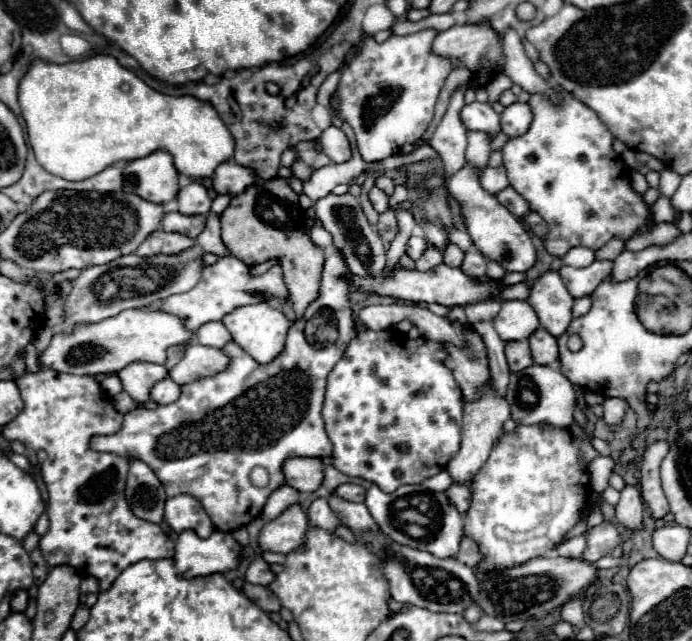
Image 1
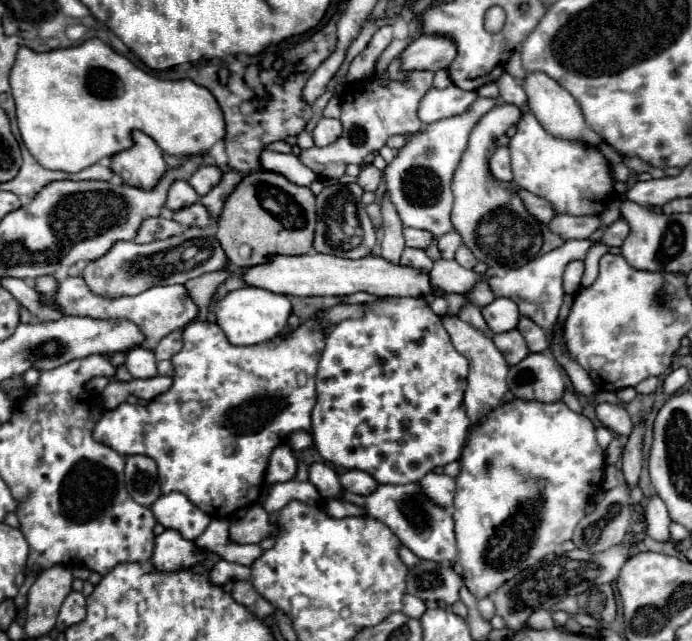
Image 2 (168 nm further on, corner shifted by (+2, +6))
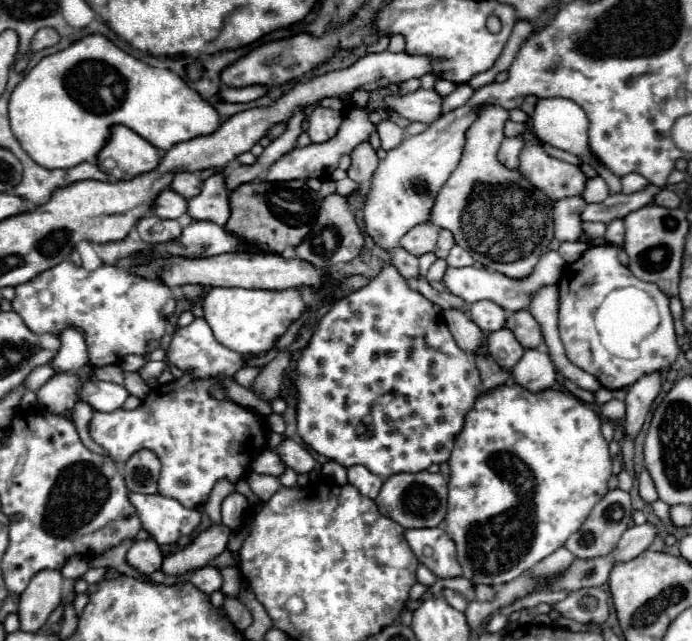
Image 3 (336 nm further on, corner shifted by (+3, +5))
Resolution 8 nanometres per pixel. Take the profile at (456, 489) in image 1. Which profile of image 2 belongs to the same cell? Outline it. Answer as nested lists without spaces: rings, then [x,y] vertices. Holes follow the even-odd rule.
[[[426,474],[420,480],[420,486],[424,488],[424,494],[428,494],[428,498],[432,498],[432,502],[450,508],[454,502],[454,494],[456,494],[456,480],[446,476],[446,474]]]

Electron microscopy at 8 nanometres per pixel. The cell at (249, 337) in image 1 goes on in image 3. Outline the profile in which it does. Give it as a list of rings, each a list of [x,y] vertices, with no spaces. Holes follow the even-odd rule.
[[[211,287],[203,295],[203,317],[209,323],[215,339],[227,349],[249,357],[267,353],[277,339],[289,329],[293,321],[297,321],[305,311],[305,303],[301,299],[299,289],[225,289]]]

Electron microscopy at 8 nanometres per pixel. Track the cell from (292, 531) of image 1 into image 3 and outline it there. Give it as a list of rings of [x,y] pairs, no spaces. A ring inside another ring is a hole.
[[[223,523],[203,529],[187,547],[177,549],[163,557],[161,571],[171,577],[193,573],[201,567],[207,567],[211,559],[221,555],[227,549],[231,529]]]

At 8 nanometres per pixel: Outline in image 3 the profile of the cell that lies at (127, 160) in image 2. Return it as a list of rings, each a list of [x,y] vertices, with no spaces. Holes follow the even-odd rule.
[[[113,125],[107,143],[97,155],[97,167],[117,181],[153,171],[159,165],[157,149],[125,125]]]

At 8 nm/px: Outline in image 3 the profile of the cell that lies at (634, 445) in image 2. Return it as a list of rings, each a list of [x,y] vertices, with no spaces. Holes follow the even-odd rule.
[[[661,371],[645,373],[629,387],[627,399],[625,399],[625,405],[627,405],[625,433],[627,435],[637,437],[637,433],[649,413],[649,407],[651,407],[653,399],[659,395],[659,391],[661,391]]]

